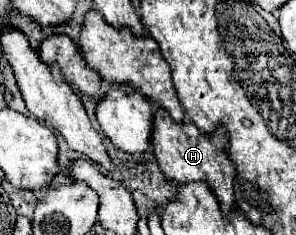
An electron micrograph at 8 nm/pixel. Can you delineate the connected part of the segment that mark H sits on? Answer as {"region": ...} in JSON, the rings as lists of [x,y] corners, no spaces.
{"region":[[[162,108],[156,112],[152,146],[154,146],[154,156],[158,160],[162,174],[168,180],[174,180],[176,184],[206,182],[216,196],[216,200],[222,208],[222,214],[230,214],[232,210],[236,210],[236,200],[234,200],[234,190],[232,190],[232,180],[236,176],[236,168],[226,152],[226,144],[228,144],[226,130],[222,126],[212,136],[204,136],[194,124],[190,124],[190,122],[176,124],[168,116],[168,112]]]}

